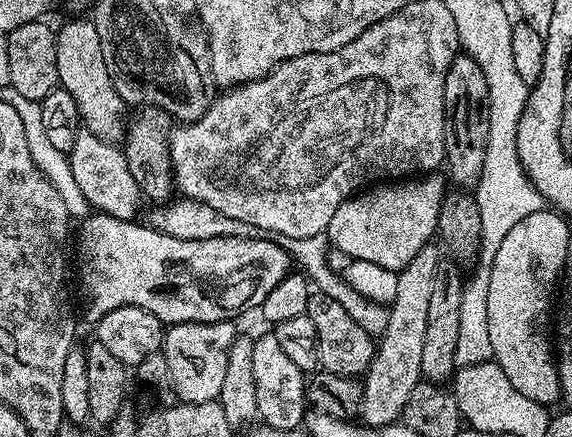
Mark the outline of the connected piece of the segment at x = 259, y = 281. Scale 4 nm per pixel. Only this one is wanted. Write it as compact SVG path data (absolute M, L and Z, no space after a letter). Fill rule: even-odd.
M101 212L88 216L80 224L83 226L79 229L79 277L91 304L92 318L109 315L109 311L117 311L122 305L132 305L157 315L167 327L235 319L246 309L262 307L265 295L269 295L269 291L273 291L273 287L277 287L277 283L281 283L281 279L293 269L292 259L280 242L263 235L186 241L165 235L159 229L151 228L150 224L139 224L138 220L121 221Z

